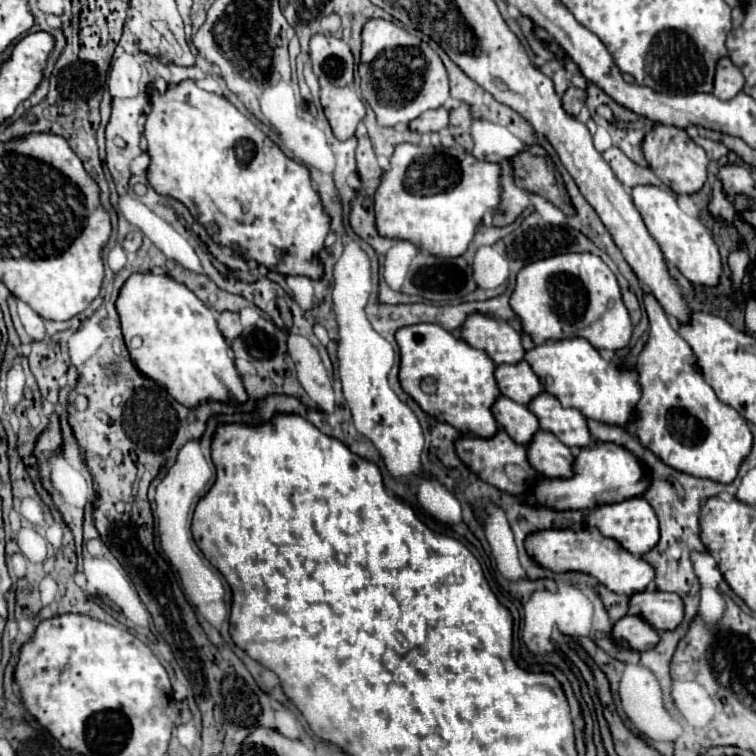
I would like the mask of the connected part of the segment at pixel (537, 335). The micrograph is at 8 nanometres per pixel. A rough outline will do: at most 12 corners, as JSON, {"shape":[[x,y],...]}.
{"shape":[[595,254],[517,274],[511,306],[535,344],[633,336],[619,282]]}

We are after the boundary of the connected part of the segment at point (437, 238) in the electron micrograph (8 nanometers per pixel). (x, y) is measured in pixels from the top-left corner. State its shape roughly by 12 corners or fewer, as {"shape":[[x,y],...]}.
{"shape":[[399,144],[375,192],[385,238],[461,256],[501,210],[501,166]]}

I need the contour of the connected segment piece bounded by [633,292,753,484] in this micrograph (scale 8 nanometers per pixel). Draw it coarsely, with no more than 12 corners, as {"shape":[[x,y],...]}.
{"shape":[[657,298],[635,366],[639,442],[731,484],[751,428],[719,402]]}

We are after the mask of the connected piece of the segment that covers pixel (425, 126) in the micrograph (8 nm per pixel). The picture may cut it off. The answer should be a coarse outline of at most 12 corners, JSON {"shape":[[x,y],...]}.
{"shape":[[435,108],[415,118],[413,132],[439,132],[449,126],[449,110]]}

